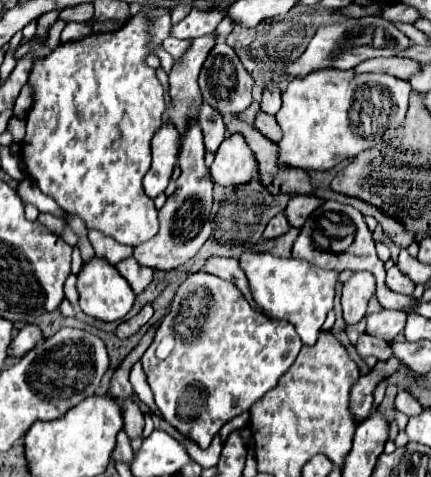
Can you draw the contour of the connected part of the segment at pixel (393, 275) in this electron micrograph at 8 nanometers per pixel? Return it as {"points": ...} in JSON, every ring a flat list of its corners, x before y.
{"points":[[394,265,392,269,388,269,386,285,388,285,388,289,394,291,394,293,402,293,402,295,412,295,412,293,414,293,412,281,406,281,406,279,400,275,400,269,398,269,396,265]]}

